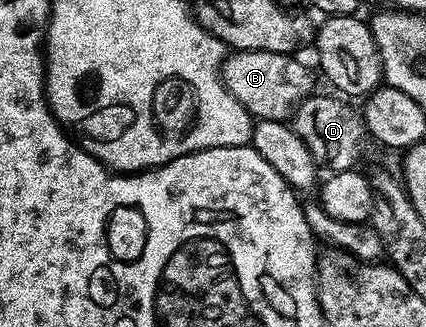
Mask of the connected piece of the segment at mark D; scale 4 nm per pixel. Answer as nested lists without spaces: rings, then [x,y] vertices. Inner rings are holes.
[[[312,96],[302,101],[293,114],[293,128],[297,135],[309,147],[316,162],[328,165],[331,173],[340,173],[346,169],[356,168],[367,149],[369,134],[358,108],[346,100],[335,97]]]

